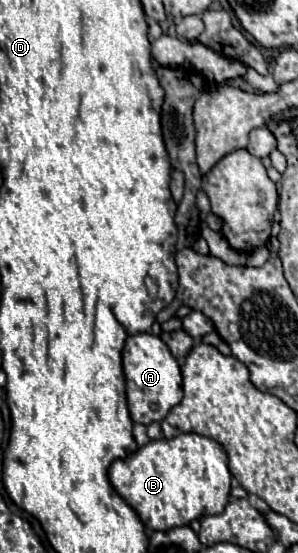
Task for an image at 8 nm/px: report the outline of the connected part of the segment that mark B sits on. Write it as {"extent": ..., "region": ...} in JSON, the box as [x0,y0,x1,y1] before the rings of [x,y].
{"extent":[108,434,230,530],"region":[[[200,434],[150,440],[130,458],[114,460],[108,470],[114,490],[136,510],[146,528],[170,530],[208,514],[222,514],[230,498],[230,468],[224,448]]]}

